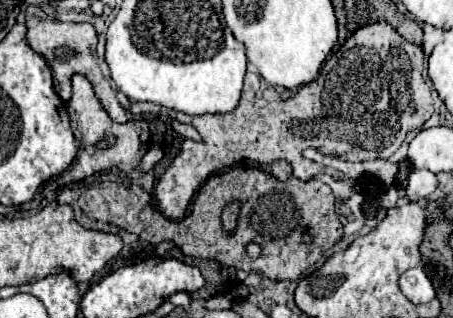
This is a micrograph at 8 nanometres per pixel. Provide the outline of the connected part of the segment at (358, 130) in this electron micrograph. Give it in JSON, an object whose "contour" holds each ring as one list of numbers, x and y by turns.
{"contour":[[377,22,353,32,345,44,325,60,319,76,301,86,289,100,281,100,275,88,267,88,261,98,253,100,247,76,239,106,227,114,185,116,183,112,169,110,159,104,131,104,129,112,133,114,153,112,167,114,179,122,189,122,203,138,201,142,185,140,181,154,161,176,155,186,157,208,171,220,185,218,195,190,209,176,245,158,259,164,287,160,293,166,295,176,305,148,315,148,321,154,341,156,347,160,369,160,377,156,391,158,405,140,405,134,421,128,433,114,431,88,423,80,423,68,423,50,399,36,391,24]]}

